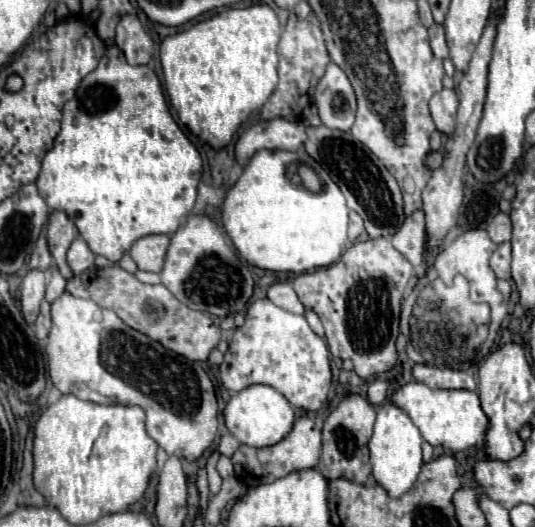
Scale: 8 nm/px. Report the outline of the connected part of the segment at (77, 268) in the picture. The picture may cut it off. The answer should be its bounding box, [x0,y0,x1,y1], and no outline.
[68,238,94,276]

